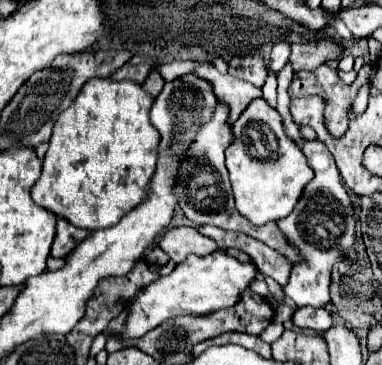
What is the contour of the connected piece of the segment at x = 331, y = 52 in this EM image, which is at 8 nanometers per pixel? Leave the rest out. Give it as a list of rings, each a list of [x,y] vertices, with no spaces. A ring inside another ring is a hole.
[[[325,38],[309,44],[293,44],[291,46],[291,64],[293,70],[315,70],[317,66],[337,60],[343,54],[343,44],[333,38]]]

